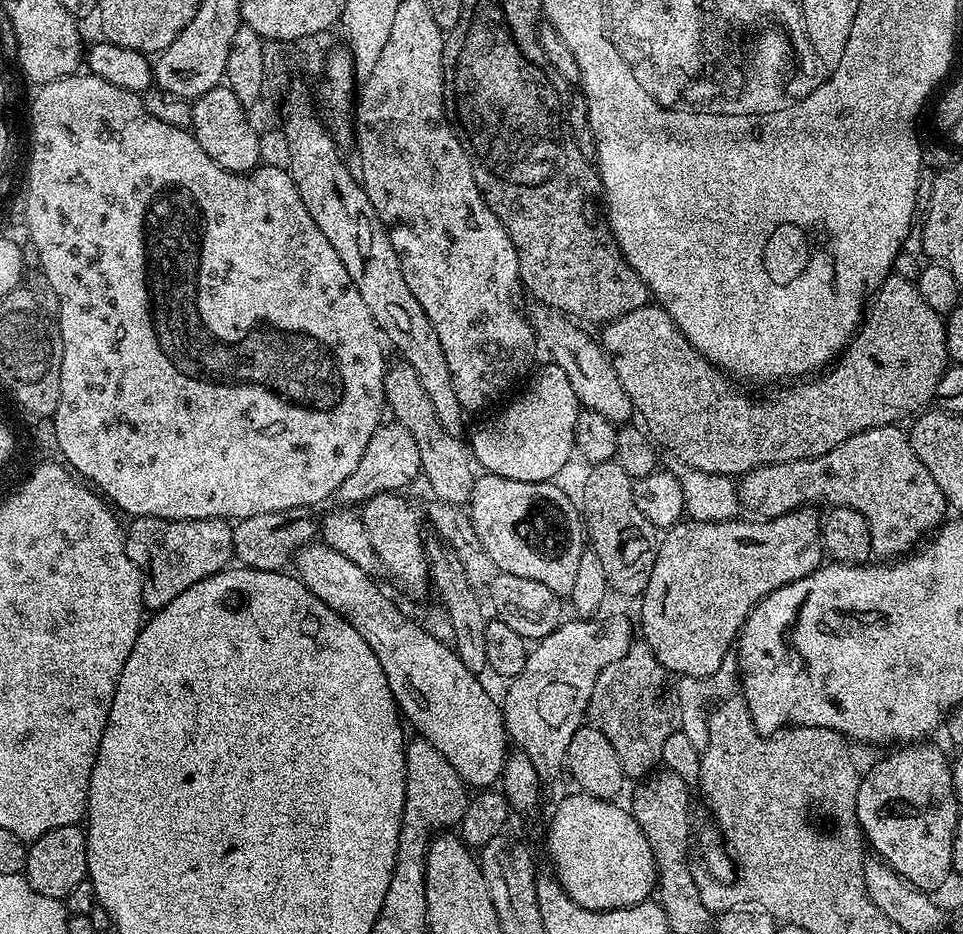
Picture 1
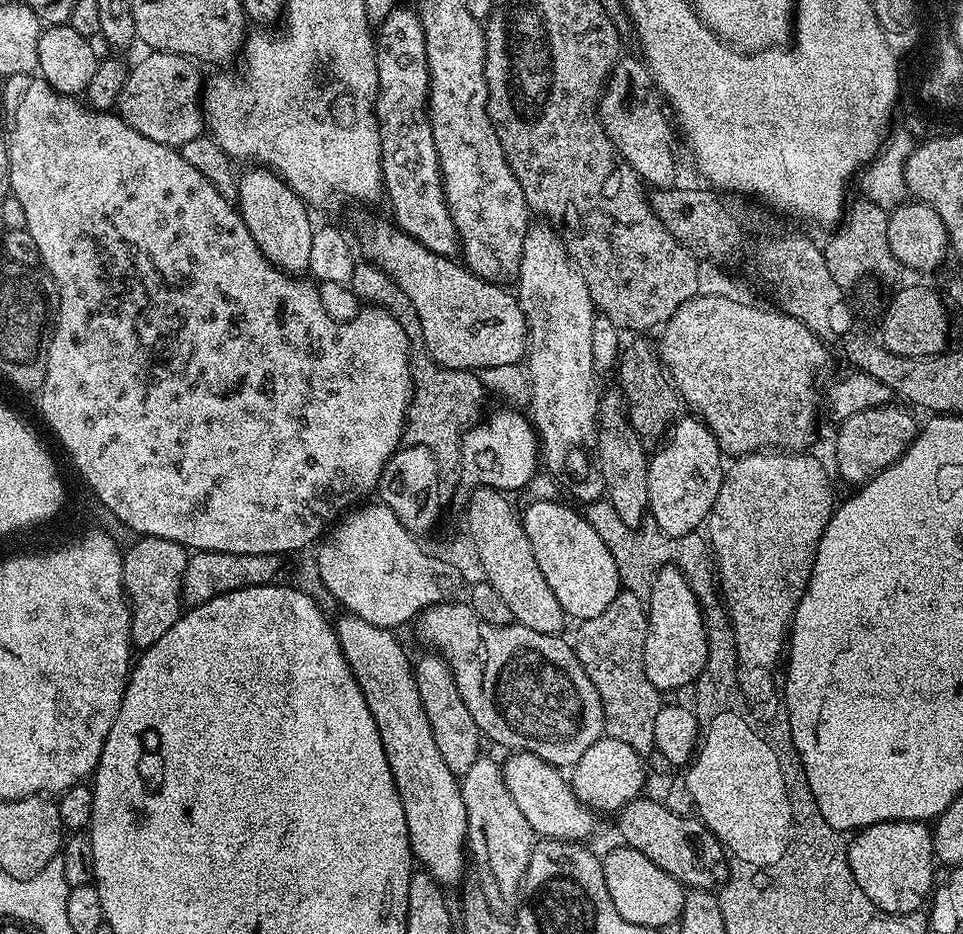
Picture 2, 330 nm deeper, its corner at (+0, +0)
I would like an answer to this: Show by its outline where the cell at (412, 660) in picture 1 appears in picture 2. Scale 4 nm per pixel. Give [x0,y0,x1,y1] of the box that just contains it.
[502,751,598,841]

